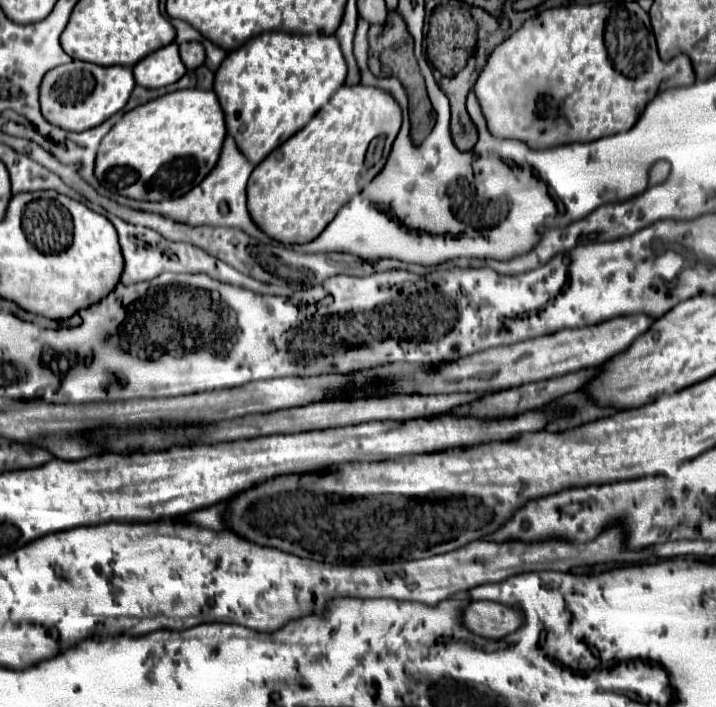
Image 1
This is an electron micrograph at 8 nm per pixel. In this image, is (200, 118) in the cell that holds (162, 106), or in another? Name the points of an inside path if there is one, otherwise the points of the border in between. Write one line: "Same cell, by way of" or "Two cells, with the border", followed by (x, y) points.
Same cell, by way of (183, 118)

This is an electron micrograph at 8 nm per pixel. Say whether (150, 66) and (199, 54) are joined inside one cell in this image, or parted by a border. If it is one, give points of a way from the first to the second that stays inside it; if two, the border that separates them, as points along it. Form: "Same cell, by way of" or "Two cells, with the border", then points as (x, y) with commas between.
Two cells, with the border (178, 45), (178, 52), (181, 56), (182, 64), (186, 67), (186, 70)

